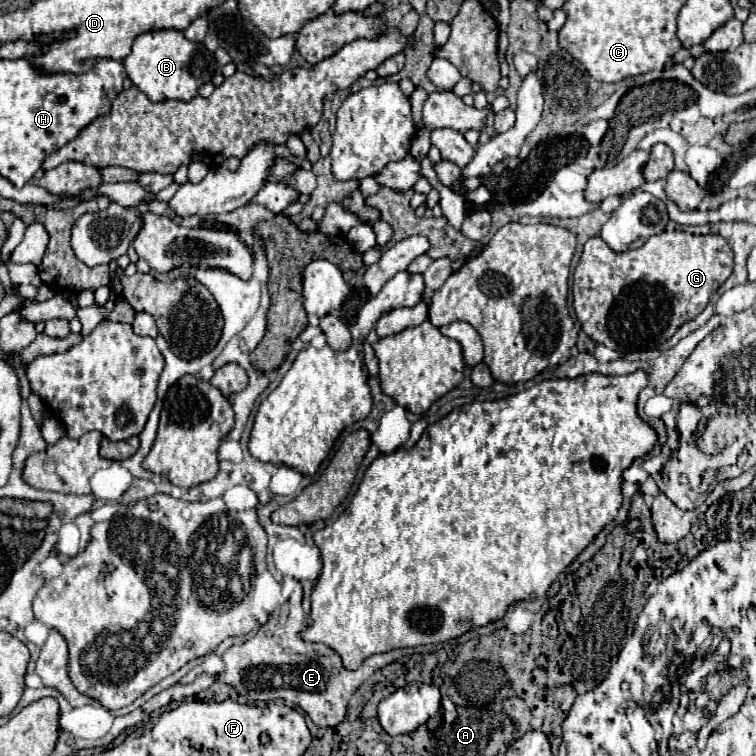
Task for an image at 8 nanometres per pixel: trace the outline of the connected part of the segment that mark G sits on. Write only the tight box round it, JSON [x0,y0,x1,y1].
[573,231,733,353]

